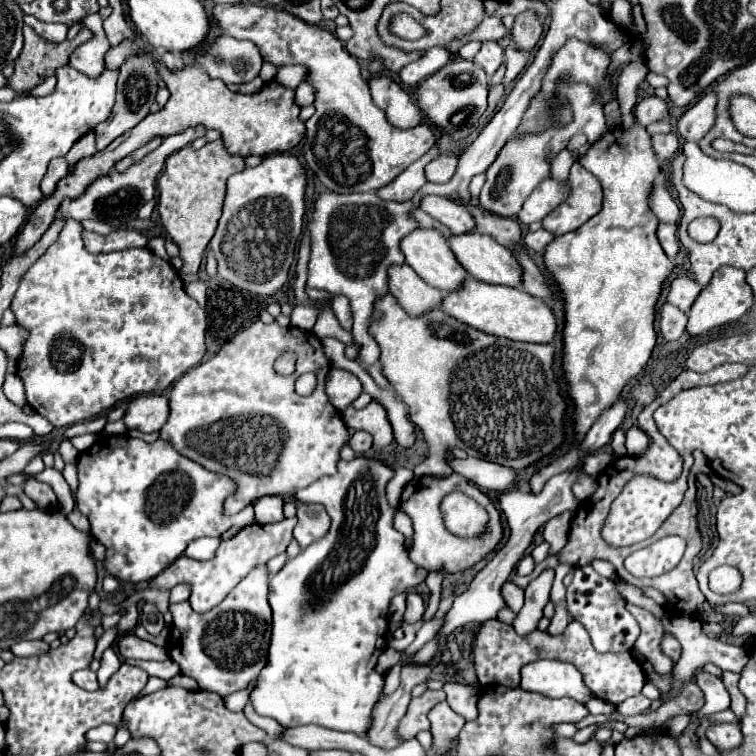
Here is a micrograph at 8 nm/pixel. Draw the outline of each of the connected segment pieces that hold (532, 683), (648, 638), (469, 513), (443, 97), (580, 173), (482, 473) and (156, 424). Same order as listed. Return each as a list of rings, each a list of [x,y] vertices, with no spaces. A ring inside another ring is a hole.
[[[559,660],[525,664],[521,668],[519,686],[527,692],[539,692],[549,698],[569,696],[581,704],[586,704],[594,697],[584,684],[577,668],[569,662],[559,662]]]
[[[627,604],[627,610],[633,614],[633,618],[639,622],[639,628],[641,628],[641,634],[635,642],[635,650],[643,652],[645,658],[655,666],[655,672],[665,676],[673,670],[675,662],[667,656],[661,654],[659,650],[659,642],[663,638],[663,624],[657,616],[653,616],[651,612],[639,608],[639,606],[633,606],[633,604]]]
[[[449,494],[441,506],[449,532],[463,538],[481,536],[486,532],[488,514],[484,508],[463,494]]]
[[[453,58],[447,66],[443,66],[439,72],[435,72],[427,80],[423,80],[423,84],[419,84],[417,104],[427,114],[427,118],[445,132],[457,130],[451,124],[451,118],[453,118],[453,114],[457,114],[461,110],[469,110],[469,122],[477,124],[477,120],[481,118],[481,114],[487,108],[487,76],[485,76],[483,68],[473,64],[471,60]]]
[[[579,162],[571,166],[567,182],[571,188],[569,198],[542,220],[542,227],[555,236],[581,228],[581,224],[601,210],[601,184]]]
[[[453,458],[449,460],[449,466],[453,468],[455,474],[465,476],[469,482],[485,488],[485,490],[495,490],[495,492],[505,492],[515,484],[517,472],[481,458]]]
[[[161,394],[139,396],[131,400],[125,412],[127,428],[137,428],[141,432],[159,432],[169,416],[169,400]]]

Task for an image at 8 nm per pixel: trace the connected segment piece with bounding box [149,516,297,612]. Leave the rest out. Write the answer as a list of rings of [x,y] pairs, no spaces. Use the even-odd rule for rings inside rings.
[[[285,518],[281,522],[275,524],[251,524],[241,528],[231,540],[223,540],[219,546],[219,556],[215,556],[213,560],[191,560],[187,556],[179,556],[169,568],[165,568],[159,576],[155,576],[149,582],[149,588],[159,588],[159,590],[171,590],[177,584],[189,584],[191,586],[191,596],[189,602],[193,606],[195,612],[207,612],[215,606],[219,606],[225,596],[251,572],[251,568],[255,566],[263,566],[267,564],[267,560],[275,558],[277,554],[283,554],[285,548],[291,542],[291,532],[295,528],[297,520],[293,518]]]

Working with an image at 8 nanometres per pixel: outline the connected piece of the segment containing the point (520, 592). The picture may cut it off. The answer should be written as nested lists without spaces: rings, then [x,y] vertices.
[[[505,582],[503,586],[503,596],[505,596],[505,602],[507,606],[517,614],[521,608],[523,608],[523,602],[525,602],[525,590],[513,582]]]

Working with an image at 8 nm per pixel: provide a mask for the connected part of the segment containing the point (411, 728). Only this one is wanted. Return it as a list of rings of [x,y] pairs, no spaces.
[[[427,690],[425,694],[417,696],[411,700],[407,714],[401,718],[399,726],[397,726],[397,734],[401,740],[411,740],[415,738],[417,732],[421,730],[429,730],[429,720],[427,714],[429,710],[445,700],[445,692],[443,690]]]

